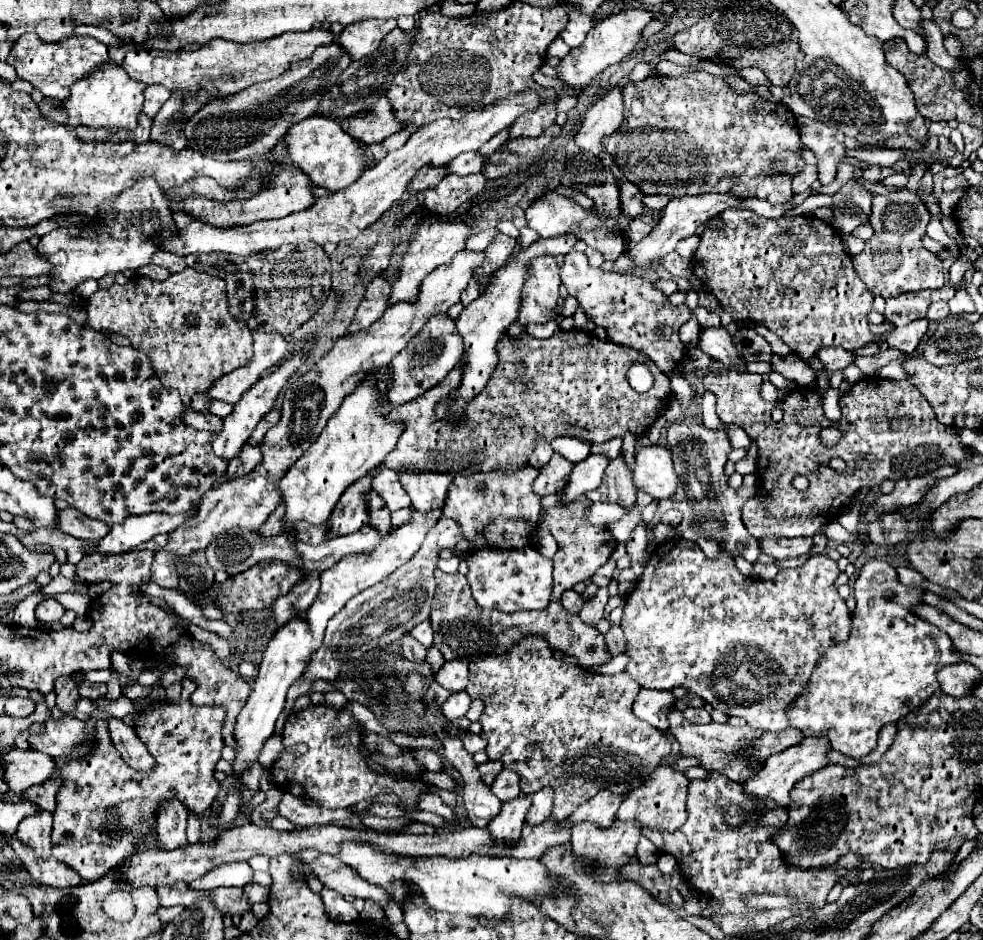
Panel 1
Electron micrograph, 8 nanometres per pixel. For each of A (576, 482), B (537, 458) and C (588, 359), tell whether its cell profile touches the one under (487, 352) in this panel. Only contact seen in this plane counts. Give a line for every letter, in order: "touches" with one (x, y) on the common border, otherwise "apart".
A: apart
B: apart
C: touches (458, 386)

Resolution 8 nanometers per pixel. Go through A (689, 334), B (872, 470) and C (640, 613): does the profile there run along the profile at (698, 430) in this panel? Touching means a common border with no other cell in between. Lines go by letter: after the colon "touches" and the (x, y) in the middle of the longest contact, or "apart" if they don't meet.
A: apart
B: touches (743, 521)
C: touches (703, 551)

